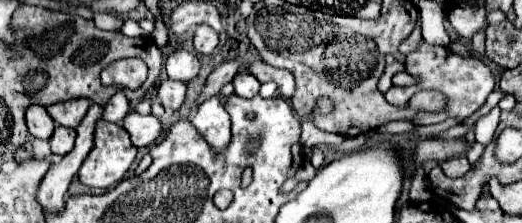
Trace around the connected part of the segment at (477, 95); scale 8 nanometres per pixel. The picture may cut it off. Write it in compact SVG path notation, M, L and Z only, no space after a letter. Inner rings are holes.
M425 41L419 43L419 47L415 51L411 51L409 55L405 55L405 68L411 70L414 76L420 79L417 85L413 87L391 87L385 97L389 103L397 105L397 107L405 107L407 99L411 99L411 95L415 95L421 89L439 89L449 97L449 105L443 113L431 113L428 111L420 111L414 119L411 119L415 125L435 125L442 123L449 117L455 117L459 121L467 119L469 115L473 115L479 107L483 107L487 95L493 91L493 75L489 71L489 67L475 59L475 57L461 57L451 53L447 47L437 47L437 45L429 45ZM416 72L416 73L415 73Z

